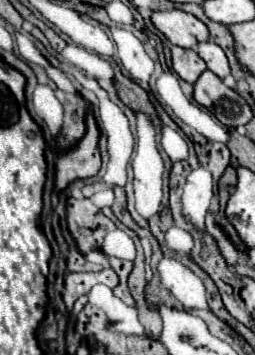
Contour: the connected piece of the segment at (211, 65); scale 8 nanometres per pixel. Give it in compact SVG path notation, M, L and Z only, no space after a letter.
M210 39L210 41L206 41L206 43L198 43L196 53L206 61L208 69L210 69L212 73L216 73L220 79L224 79L224 77L228 77L228 75L230 75L228 59L226 59L226 55L224 55L222 47L218 47L216 43L212 43L212 39Z

